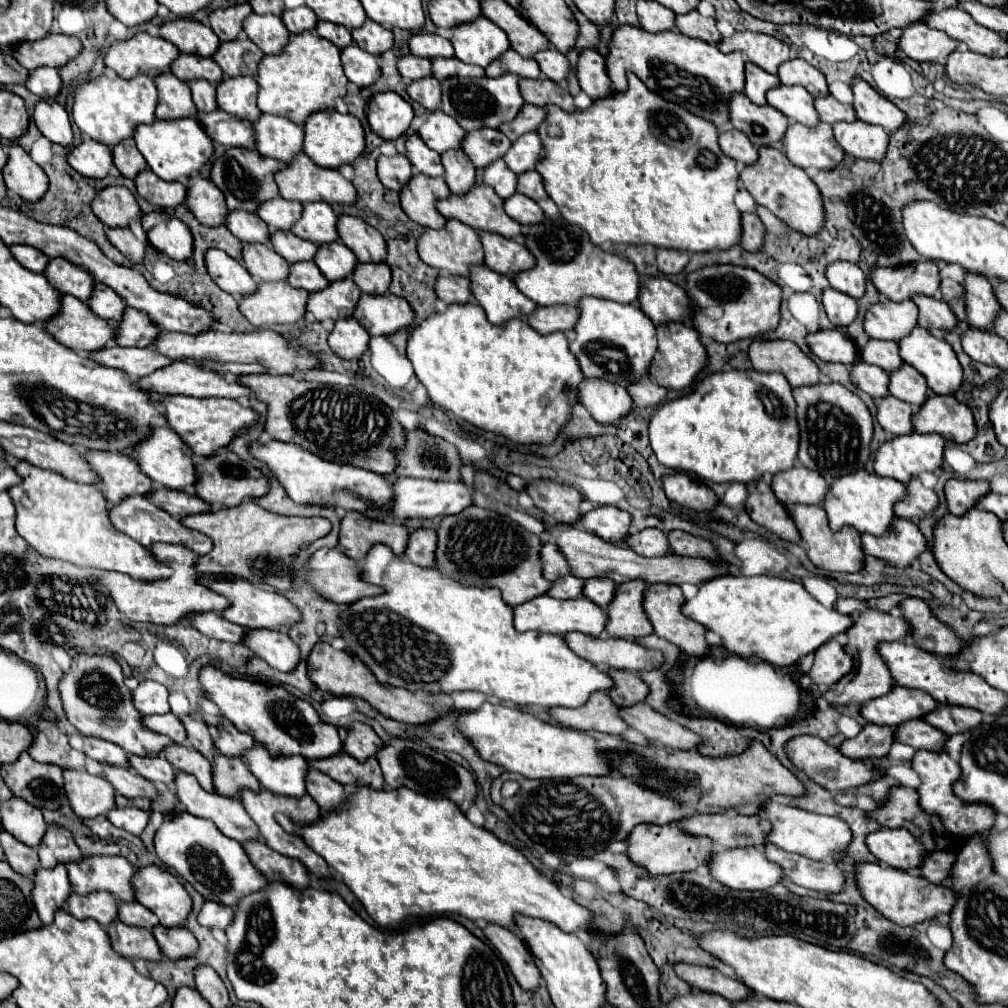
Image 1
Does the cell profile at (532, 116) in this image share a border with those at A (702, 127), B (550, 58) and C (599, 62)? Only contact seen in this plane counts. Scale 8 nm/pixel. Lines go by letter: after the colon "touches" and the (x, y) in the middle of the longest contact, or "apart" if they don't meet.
A: touches (543, 121)
B: apart
C: apart

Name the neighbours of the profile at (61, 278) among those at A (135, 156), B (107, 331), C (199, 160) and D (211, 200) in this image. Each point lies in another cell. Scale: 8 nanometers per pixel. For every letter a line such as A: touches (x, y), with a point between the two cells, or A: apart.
A: apart
B: touches (73, 296)
C: apart
D: apart

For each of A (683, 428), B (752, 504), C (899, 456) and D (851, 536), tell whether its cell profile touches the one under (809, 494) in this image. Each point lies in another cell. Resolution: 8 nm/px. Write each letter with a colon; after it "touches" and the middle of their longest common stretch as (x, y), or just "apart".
A: touches (783, 471)
B: touches (776, 496)
C: apart
D: touches (805, 504)

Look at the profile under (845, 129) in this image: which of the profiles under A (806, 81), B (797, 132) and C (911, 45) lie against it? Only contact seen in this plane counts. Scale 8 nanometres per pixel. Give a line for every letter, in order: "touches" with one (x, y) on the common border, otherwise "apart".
A: apart
B: touches (837, 141)
C: apart

